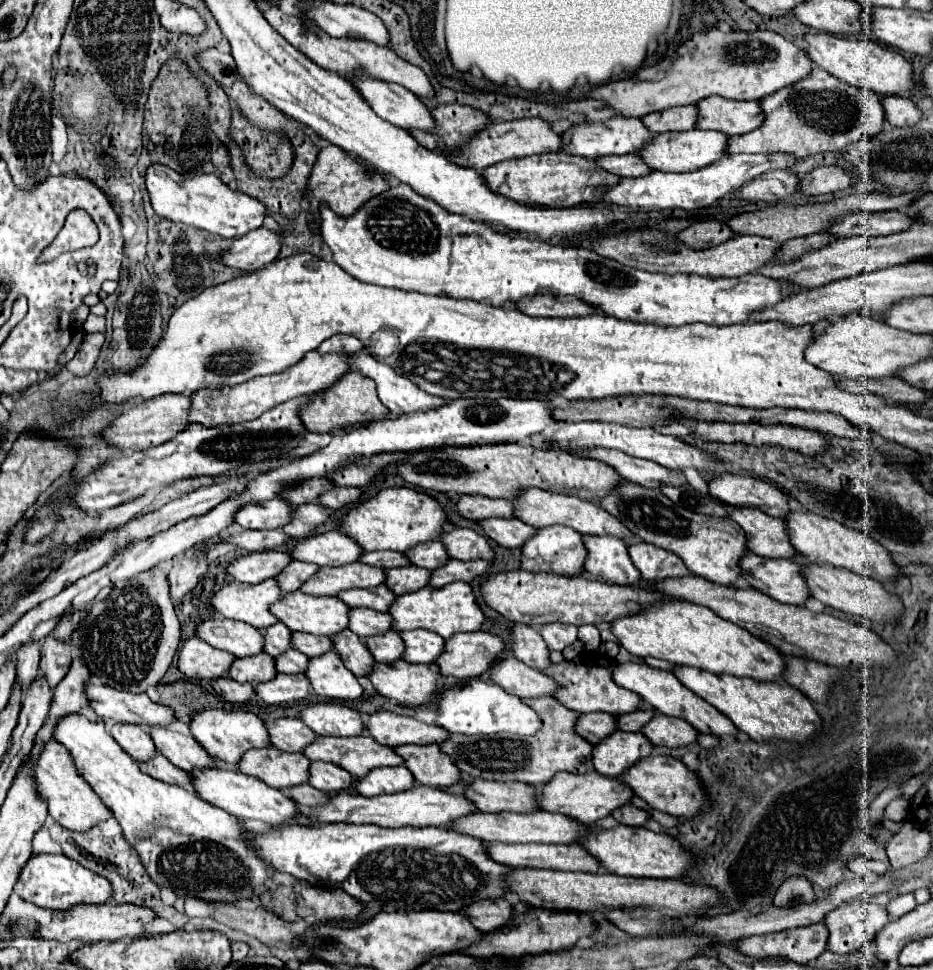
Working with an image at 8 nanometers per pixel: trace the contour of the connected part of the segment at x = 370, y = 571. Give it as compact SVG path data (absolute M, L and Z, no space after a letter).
M340 565L340 567L324 567L312 575L300 591L308 595L336 595L342 589L352 587L376 587L384 583L384 569L376 569L370 565Z

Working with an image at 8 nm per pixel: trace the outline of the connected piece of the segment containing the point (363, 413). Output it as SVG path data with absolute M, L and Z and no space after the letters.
M356 371L344 373L334 385L324 389L320 397L318 395L312 397L312 401L304 409L300 409L300 419L304 427L314 433L328 433L334 427L352 427L366 421L378 421L378 419L386 419L388 415L390 411L376 397L376 385L368 381L368 377Z

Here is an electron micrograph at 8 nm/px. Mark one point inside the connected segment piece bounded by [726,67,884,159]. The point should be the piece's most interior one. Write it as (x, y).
(818, 114)

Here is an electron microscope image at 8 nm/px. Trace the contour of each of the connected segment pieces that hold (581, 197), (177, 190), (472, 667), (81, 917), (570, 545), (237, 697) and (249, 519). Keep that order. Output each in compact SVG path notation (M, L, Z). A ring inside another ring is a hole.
M542 153L524 159L512 159L496 163L482 171L482 179L488 189L496 195L504 195L516 203L536 205L536 207L576 207L580 203L598 203L600 193L614 185L620 177L612 177L602 169L596 169L592 159L580 159L566 153Z
M152 165L146 173L146 189L150 193L152 207L160 217L194 225L226 239L242 237L244 233L260 229L264 225L264 217L268 215L266 207L258 199L242 191L232 191L214 175L184 177L172 169L166 169L164 165Z
M456 633L444 641L444 651L436 659L440 675L470 679L490 669L502 657L504 643L492 633Z
M100 903L100 905L76 905L68 911L62 911L62 917L56 917L52 915L52 921L50 925L40 925L36 929L36 937L38 939L54 939L54 941L72 941L72 939L78 939L78 941L116 941L116 939L124 939L124 937L130 937L130 939L136 939L136 937L142 937L144 935L144 925L148 921L152 921L156 915L146 909L146 907L138 907L138 905L116 905L116 903Z
M550 525L536 529L536 533L520 547L520 561L524 571L532 573L556 573L556 575L580 575L584 569L584 557L588 555L582 545L582 535L564 525Z
M218 677L212 681L212 689L226 701L230 703L244 703L250 697L254 697L252 693L252 685L250 683L238 683L230 677Z
M276 497L272 501L242 505L234 515L234 523L242 529L282 529L288 515L292 515L292 507Z

